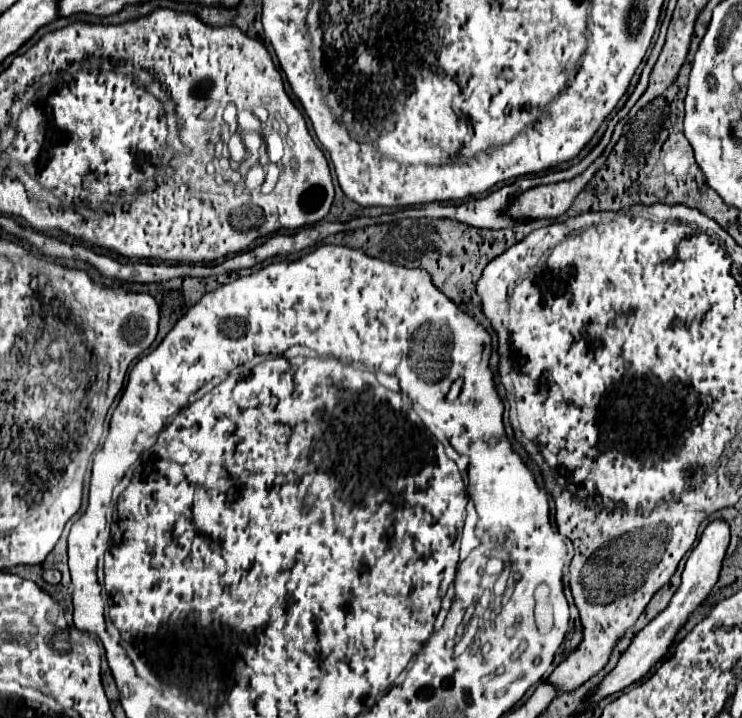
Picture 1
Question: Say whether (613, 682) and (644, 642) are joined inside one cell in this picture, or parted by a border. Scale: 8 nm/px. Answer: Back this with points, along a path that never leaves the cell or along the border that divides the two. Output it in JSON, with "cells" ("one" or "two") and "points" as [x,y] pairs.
{"cells":"one","points":[[632,663]]}

